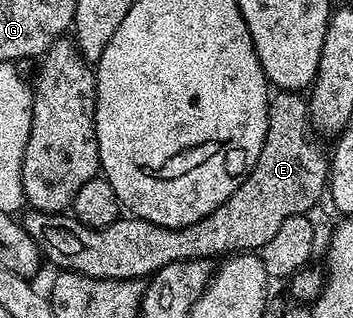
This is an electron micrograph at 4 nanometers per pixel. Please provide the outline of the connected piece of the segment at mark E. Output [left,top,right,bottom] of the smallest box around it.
[23,91,330,281]

